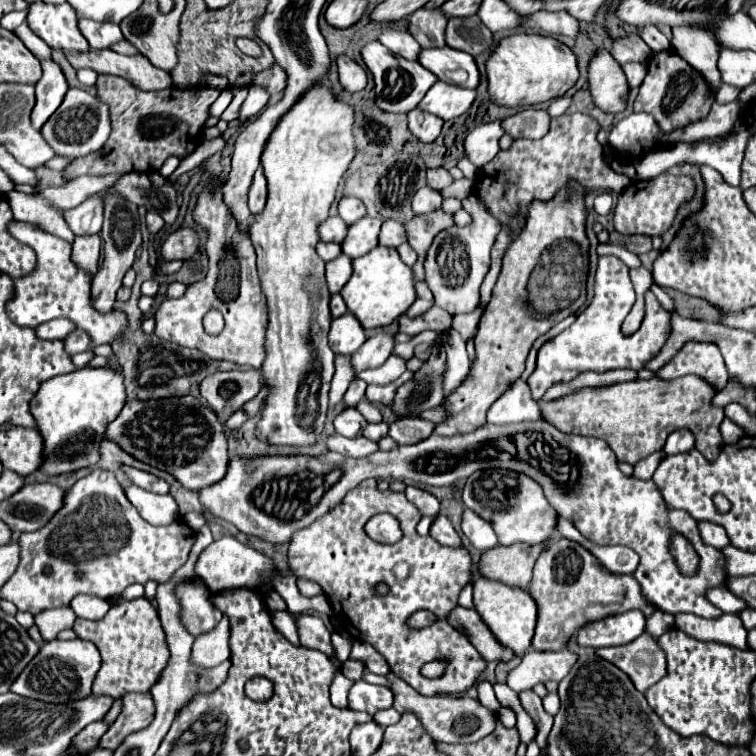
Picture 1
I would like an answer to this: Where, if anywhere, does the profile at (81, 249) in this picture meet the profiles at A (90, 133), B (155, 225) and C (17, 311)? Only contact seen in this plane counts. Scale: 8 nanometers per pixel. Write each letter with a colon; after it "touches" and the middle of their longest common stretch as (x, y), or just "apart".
A: apart
B: apart
C: touches (76, 263)

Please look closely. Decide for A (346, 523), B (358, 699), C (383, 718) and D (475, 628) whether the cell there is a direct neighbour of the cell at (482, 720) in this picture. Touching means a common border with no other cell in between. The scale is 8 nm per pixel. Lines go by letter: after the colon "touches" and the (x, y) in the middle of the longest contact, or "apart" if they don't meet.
A: touches (416, 689)
B: touches (392, 696)
C: touches (396, 710)
D: apart

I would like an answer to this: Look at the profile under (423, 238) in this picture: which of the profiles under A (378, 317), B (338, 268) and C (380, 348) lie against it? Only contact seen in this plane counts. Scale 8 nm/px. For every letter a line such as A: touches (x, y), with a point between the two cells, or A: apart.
A: touches (412, 273)
B: apart
C: apart

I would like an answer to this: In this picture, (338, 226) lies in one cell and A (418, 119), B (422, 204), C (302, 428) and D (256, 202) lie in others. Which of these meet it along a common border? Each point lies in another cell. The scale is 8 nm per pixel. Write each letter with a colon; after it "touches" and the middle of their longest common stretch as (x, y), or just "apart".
A: apart
B: apart
C: touches (317, 227)
D: apart

